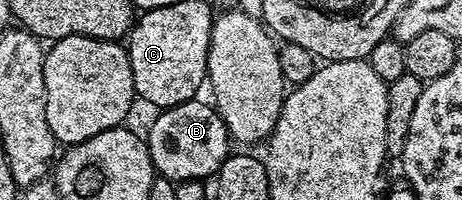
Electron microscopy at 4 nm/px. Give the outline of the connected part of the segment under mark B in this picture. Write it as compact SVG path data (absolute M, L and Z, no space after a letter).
M201 101L162 109L158 113L161 115L149 126L147 141L154 171L174 184L212 179L231 153L231 139L225 121L210 103L208 106Z

